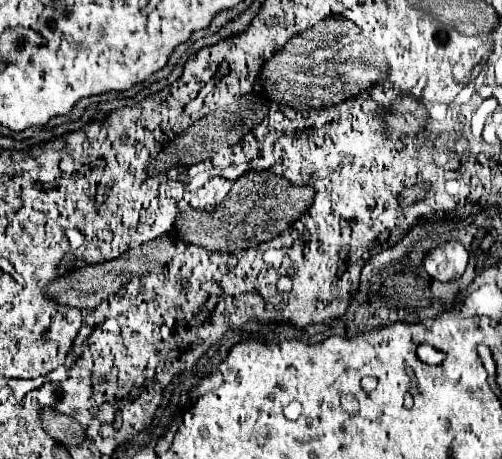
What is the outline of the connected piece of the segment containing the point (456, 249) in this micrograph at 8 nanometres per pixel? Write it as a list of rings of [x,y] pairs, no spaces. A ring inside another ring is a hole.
[[[457,240],[433,246],[423,256],[423,268],[429,276],[437,278],[439,282],[449,282],[451,278],[459,278],[467,268],[469,254],[465,246]]]

